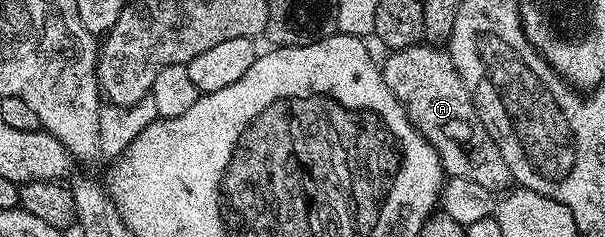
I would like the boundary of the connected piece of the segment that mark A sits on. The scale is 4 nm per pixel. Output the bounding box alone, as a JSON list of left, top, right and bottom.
[380,45,512,192]

